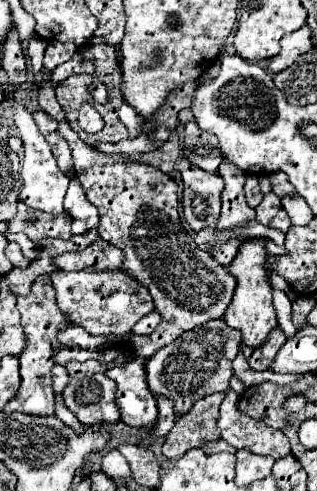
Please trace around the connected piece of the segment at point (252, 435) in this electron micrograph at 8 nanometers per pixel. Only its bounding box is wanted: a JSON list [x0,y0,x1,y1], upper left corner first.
[218,390,290,458]

